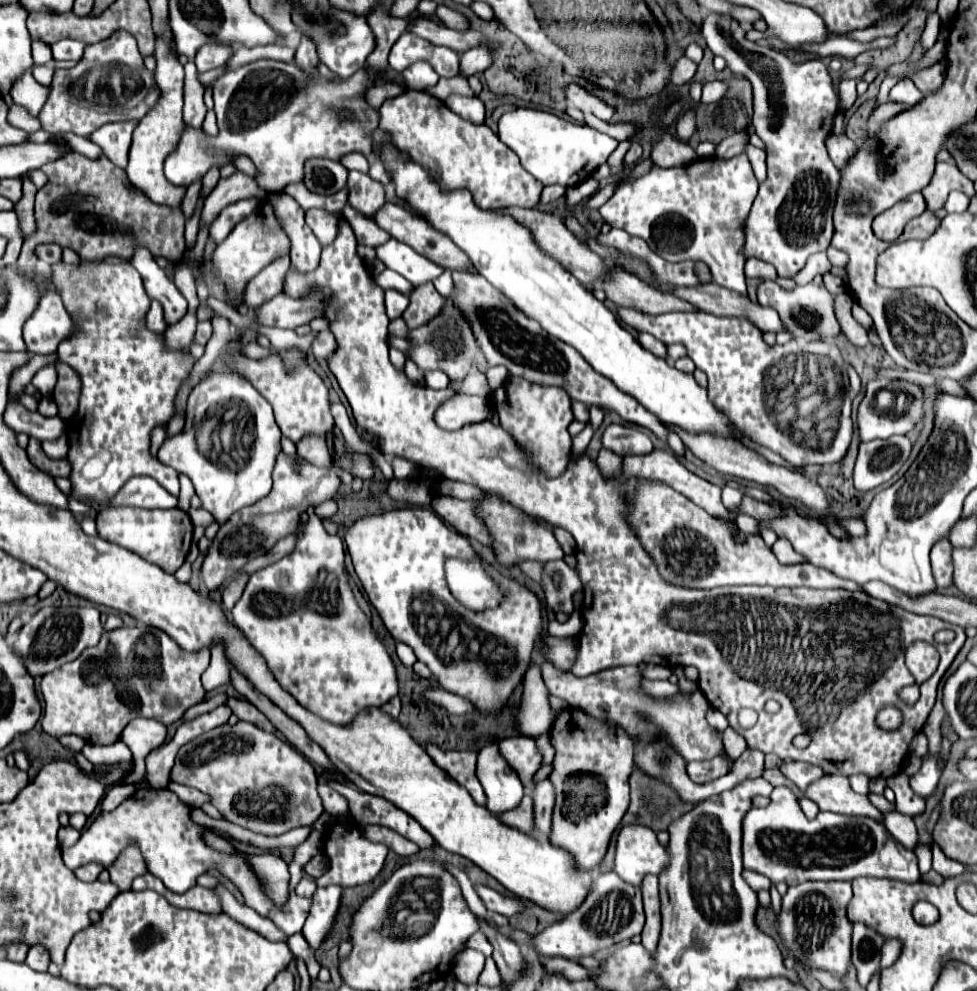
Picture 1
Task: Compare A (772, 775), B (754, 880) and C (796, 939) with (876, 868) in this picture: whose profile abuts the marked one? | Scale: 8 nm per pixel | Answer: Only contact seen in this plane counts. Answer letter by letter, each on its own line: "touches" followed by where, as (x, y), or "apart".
A: touches (788, 788)
B: touches (759, 872)
C: touches (820, 880)

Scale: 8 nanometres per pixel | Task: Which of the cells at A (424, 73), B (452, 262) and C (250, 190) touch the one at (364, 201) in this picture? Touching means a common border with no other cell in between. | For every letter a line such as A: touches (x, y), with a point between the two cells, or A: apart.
A: apart
B: touches (378, 209)
C: apart

